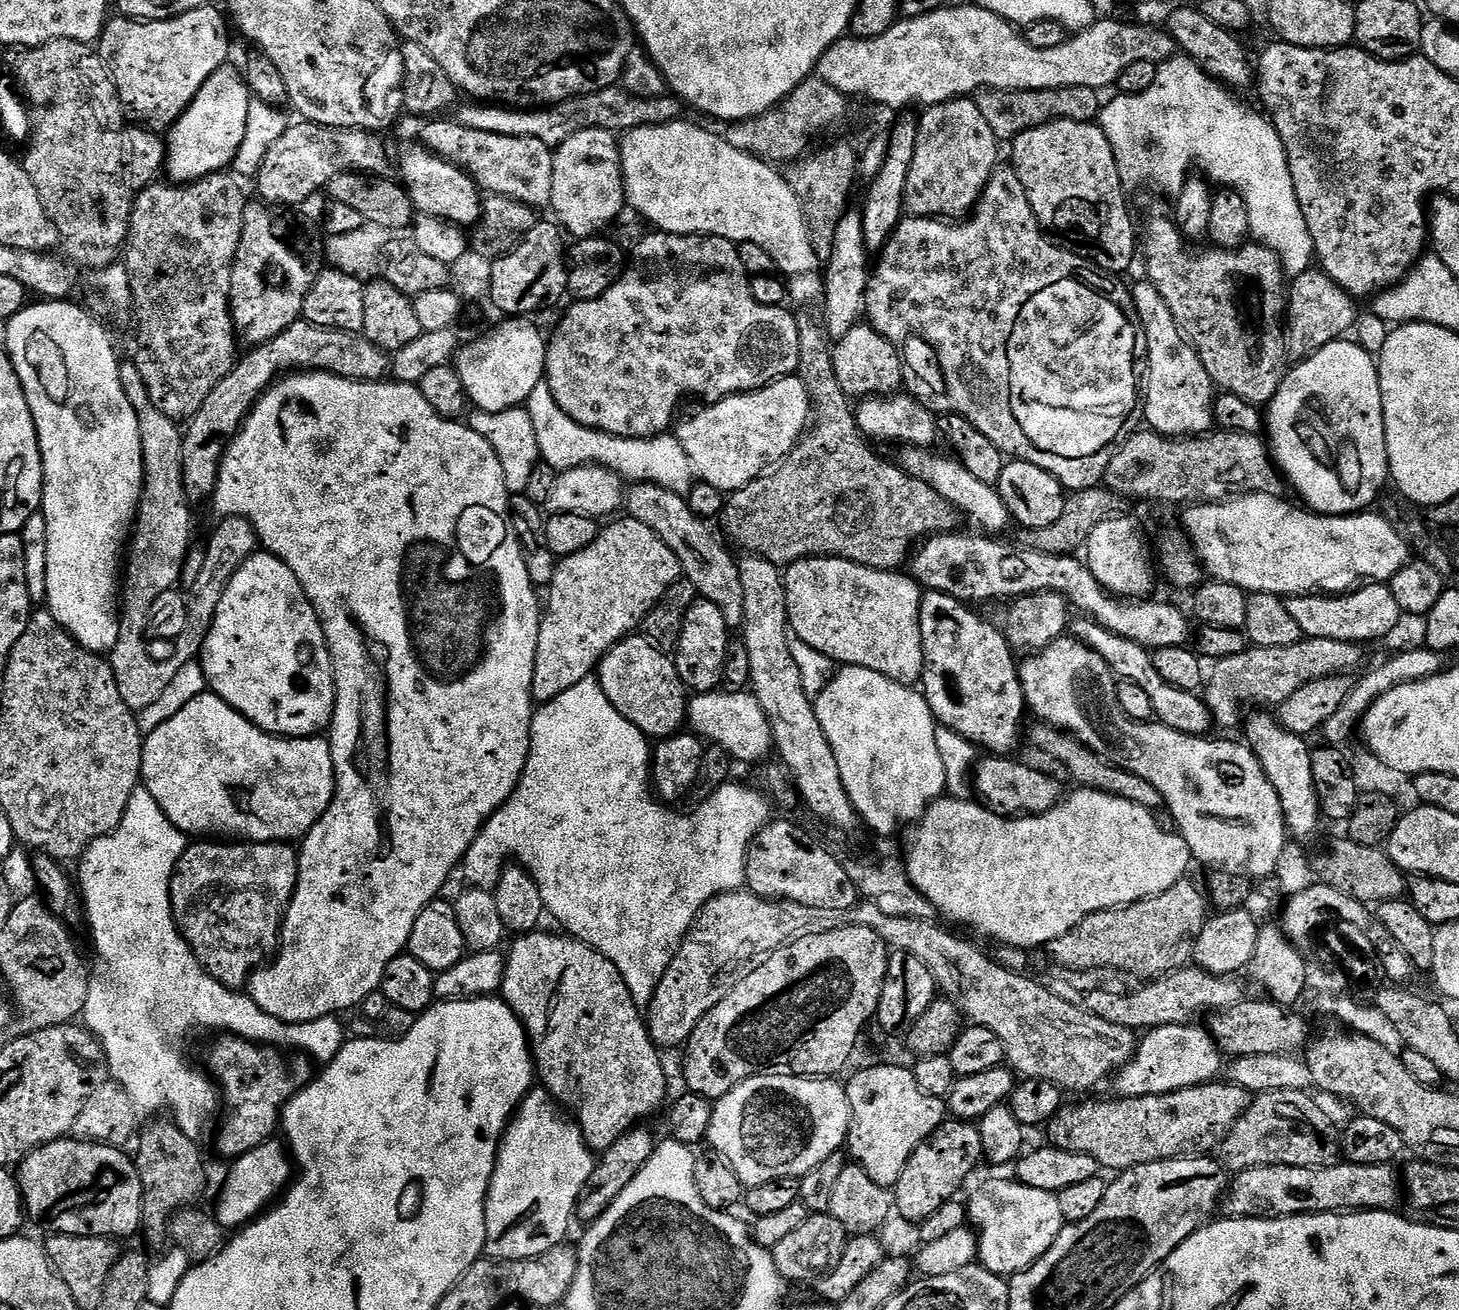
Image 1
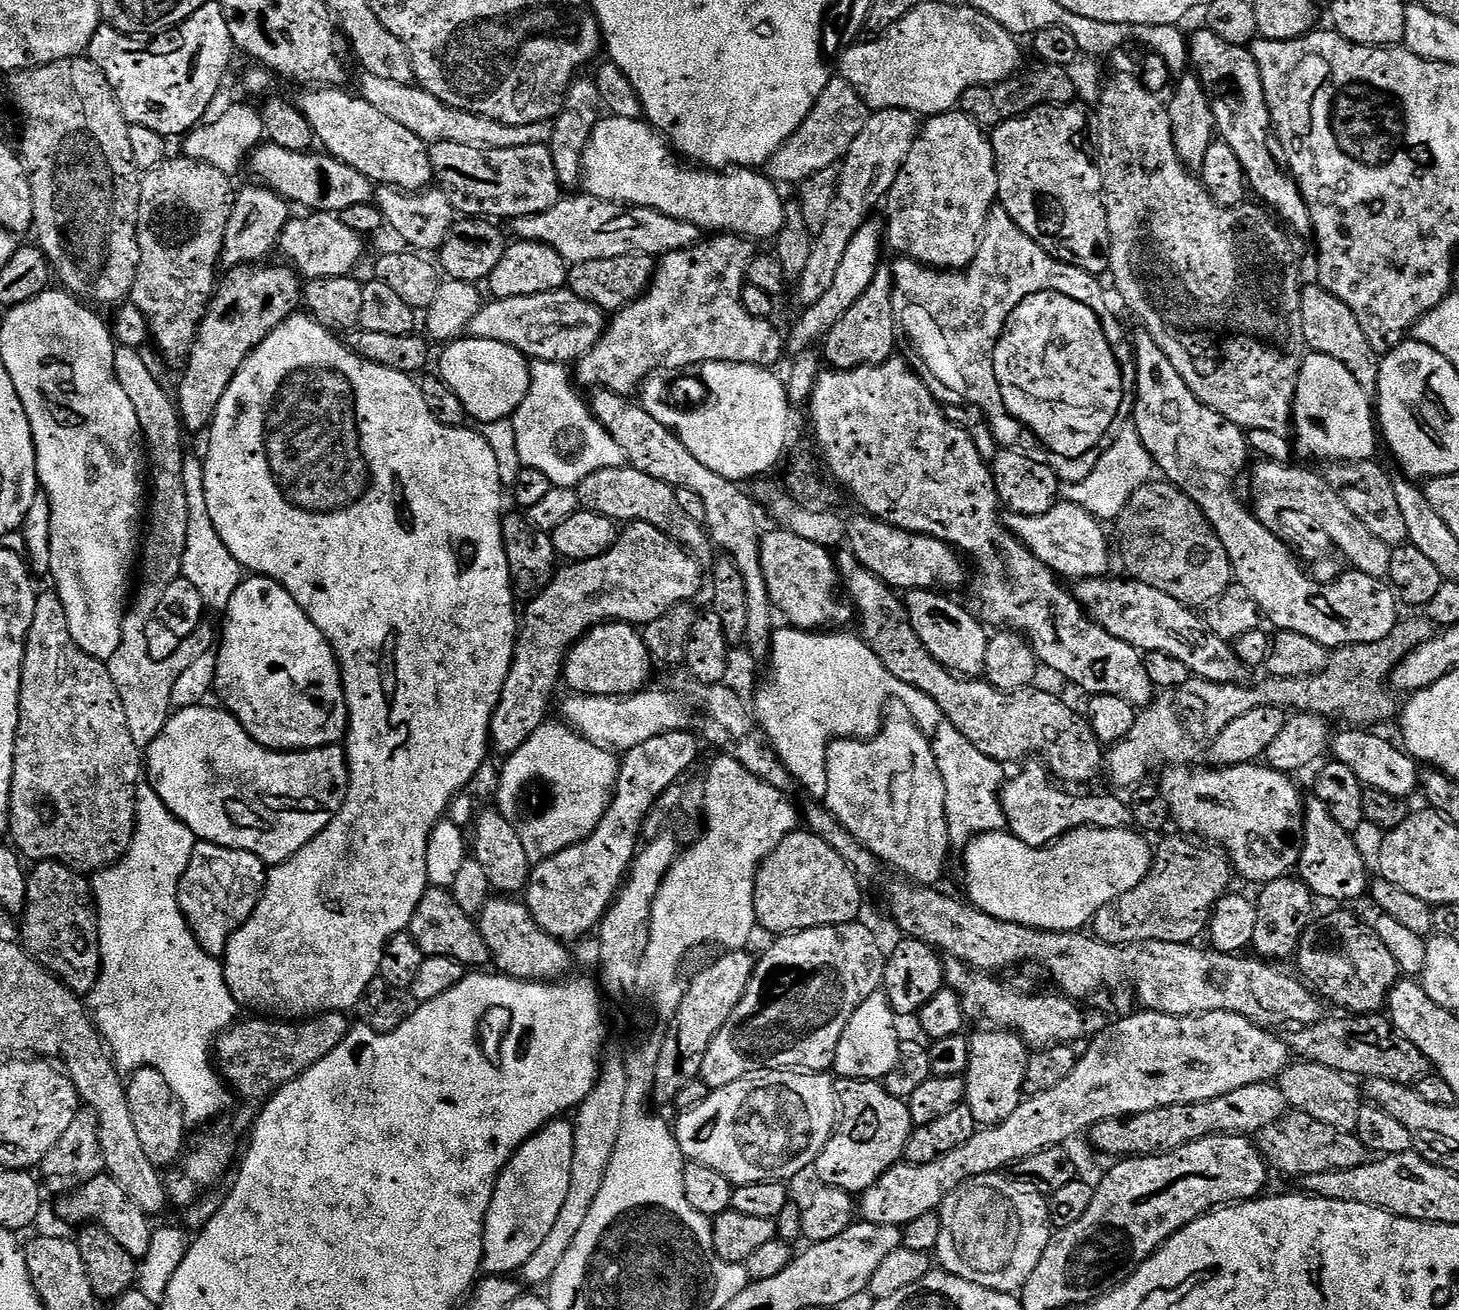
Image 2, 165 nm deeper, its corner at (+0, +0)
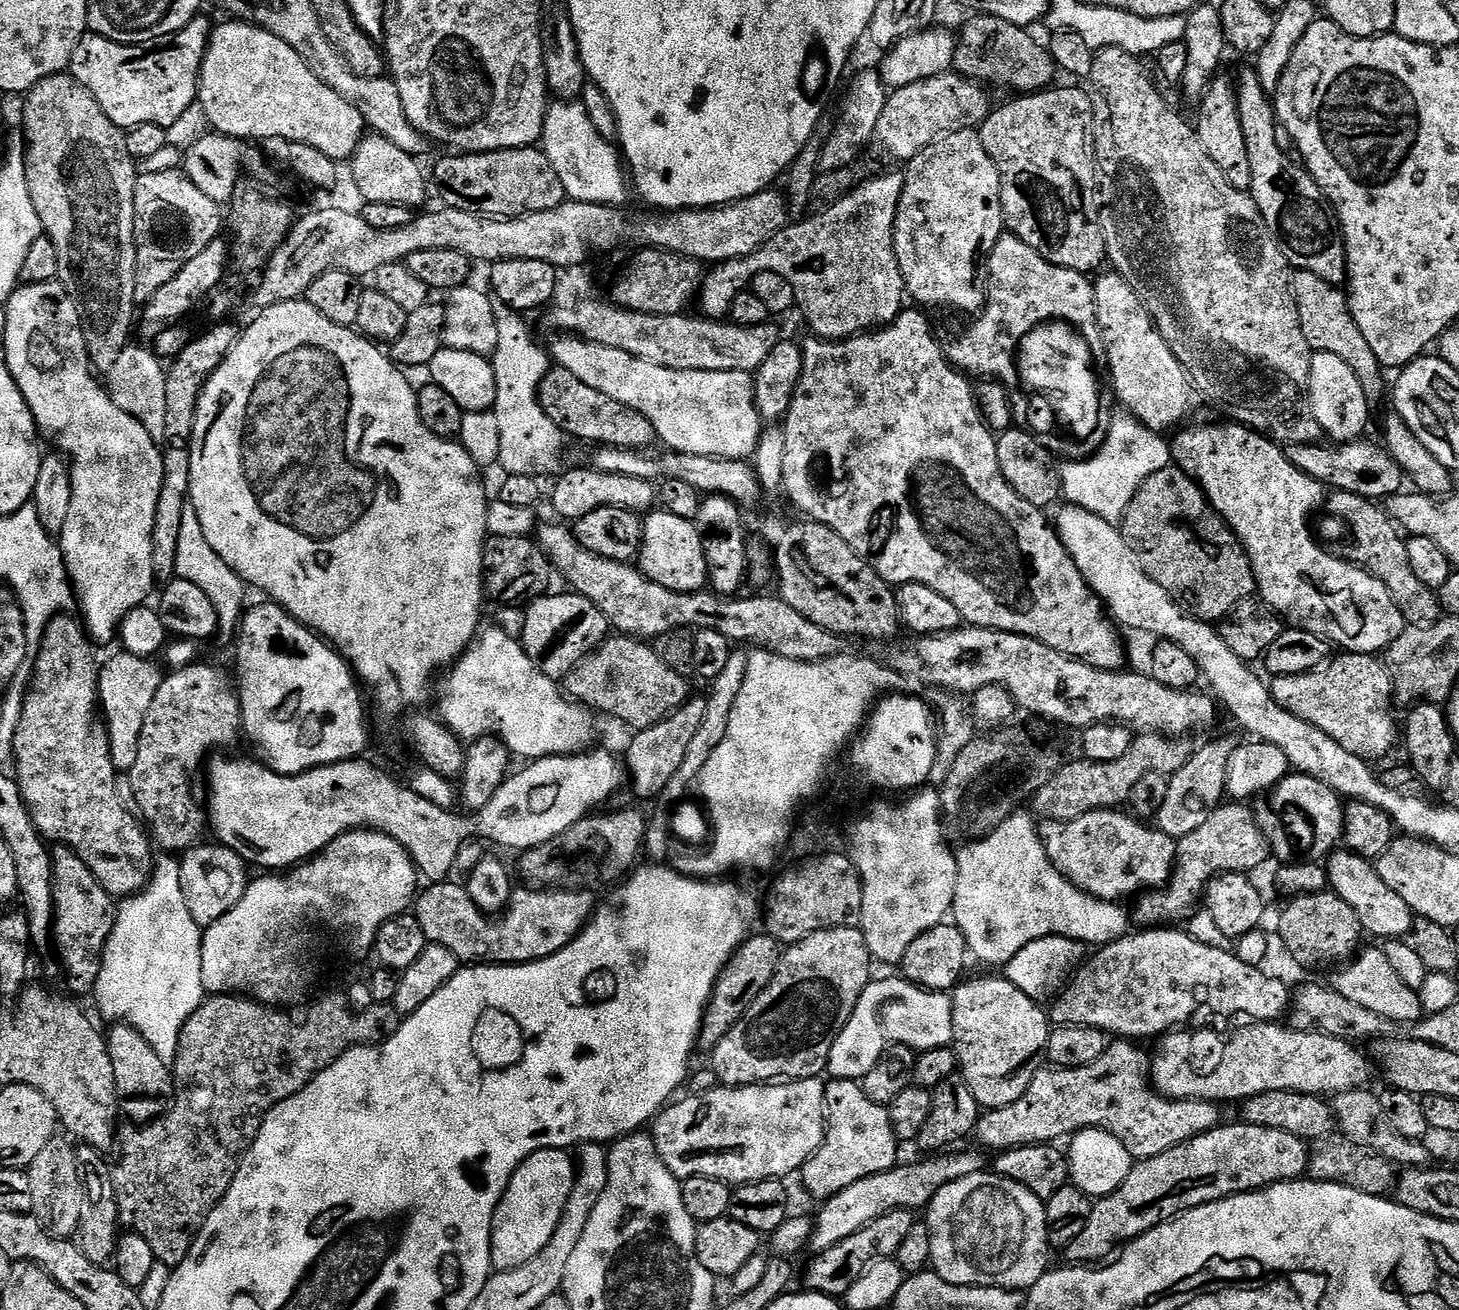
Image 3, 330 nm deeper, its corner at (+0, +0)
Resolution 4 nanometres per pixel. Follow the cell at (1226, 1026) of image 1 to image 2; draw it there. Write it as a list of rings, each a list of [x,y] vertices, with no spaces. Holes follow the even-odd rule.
[[[1348,1014],[1345,1020],[1322,1018],[1317,1024],[1297,1027],[1286,1036],[1286,1043],[1301,1061],[1330,1066],[1349,1078],[1366,1076],[1369,1081],[1388,1079],[1390,1082],[1415,1086],[1429,1075],[1430,1065],[1418,1046],[1396,1031],[1392,1021],[1380,1014]]]

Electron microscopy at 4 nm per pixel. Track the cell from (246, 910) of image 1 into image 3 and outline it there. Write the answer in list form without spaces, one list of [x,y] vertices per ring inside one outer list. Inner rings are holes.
[[[223,846],[204,847],[189,848],[179,861],[180,885],[184,888],[186,910],[190,910],[194,922],[201,926],[220,920],[222,914],[229,912],[240,901],[250,883],[250,876],[244,873],[246,861],[243,856]]]

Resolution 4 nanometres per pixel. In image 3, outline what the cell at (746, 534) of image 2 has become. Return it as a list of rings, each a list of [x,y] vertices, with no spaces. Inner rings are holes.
[[[552,366],[544,374],[538,401],[549,418],[558,425],[561,432],[567,434],[569,437],[577,436],[580,440],[589,440],[592,446],[642,449],[649,447],[653,443],[654,433],[652,431],[652,424],[641,412],[628,408],[622,402],[614,402],[614,398],[606,398],[606,394],[594,390],[594,386],[586,386],[586,382],[574,378],[574,374],[570,374],[570,370],[566,370],[565,368]]]

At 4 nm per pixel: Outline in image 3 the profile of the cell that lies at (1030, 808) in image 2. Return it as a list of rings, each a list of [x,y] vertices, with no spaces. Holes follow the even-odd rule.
[[[1100,808],[1073,820],[1050,820],[1039,825],[1040,841],[1044,843],[1048,860],[1069,884],[1078,882],[1084,874],[1104,882],[1116,882],[1148,876],[1166,862],[1175,865],[1178,844],[1173,837],[1155,827],[1147,828],[1144,825],[1147,823],[1120,811],[1124,810]]]

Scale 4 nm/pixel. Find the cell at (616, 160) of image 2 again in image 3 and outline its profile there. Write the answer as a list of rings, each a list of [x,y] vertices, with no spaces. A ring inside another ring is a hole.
[[[580,102],[549,103],[548,111],[544,113],[543,154],[558,174],[564,195],[569,201],[618,206],[624,198],[625,169],[622,167],[621,153],[615,147],[612,149],[596,133],[587,110],[578,103]]]

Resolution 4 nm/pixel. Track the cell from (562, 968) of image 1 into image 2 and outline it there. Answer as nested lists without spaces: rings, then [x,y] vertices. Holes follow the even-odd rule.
[[[490,898],[478,915],[478,927],[488,947],[491,963],[497,973],[514,980],[556,982],[567,977],[572,968],[569,945],[546,934],[533,918],[527,903],[516,898]],[[568,972],[568,973],[567,973]]]

